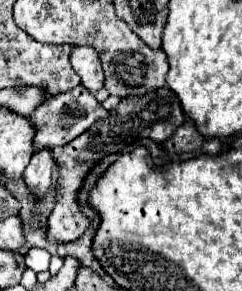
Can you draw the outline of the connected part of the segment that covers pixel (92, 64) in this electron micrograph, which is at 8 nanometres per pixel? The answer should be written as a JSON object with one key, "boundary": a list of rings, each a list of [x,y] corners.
{"boundary":[[[73,47],[69,55],[69,63],[73,71],[81,77],[81,85],[87,87],[89,91],[99,91],[103,87],[103,73],[101,73],[101,63],[97,61],[95,49],[89,47]]]}

